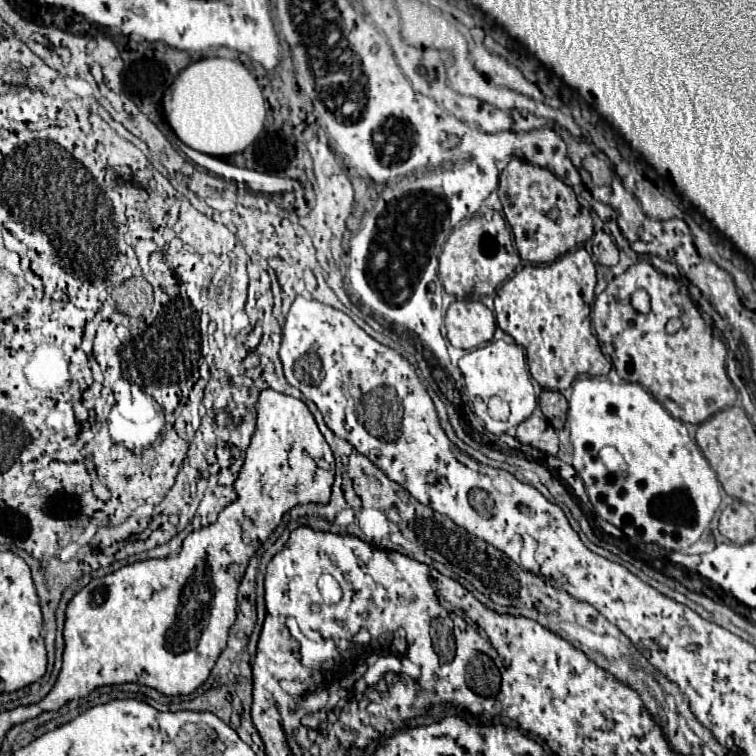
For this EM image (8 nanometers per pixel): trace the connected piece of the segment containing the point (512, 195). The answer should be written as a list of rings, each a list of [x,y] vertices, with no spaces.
[[[513,158],[499,176],[497,194],[503,204],[505,218],[515,234],[519,256],[527,262],[553,262],[593,236],[591,218],[583,214],[575,192],[545,168]]]

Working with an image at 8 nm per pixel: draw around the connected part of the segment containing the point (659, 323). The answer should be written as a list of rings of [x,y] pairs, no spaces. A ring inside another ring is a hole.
[[[635,262],[609,282],[609,286],[595,298],[593,326],[617,374],[623,380],[645,386],[673,418],[701,424],[723,408],[735,404],[737,392],[725,370],[727,350],[723,342],[713,336],[709,322],[701,316],[695,302],[681,292],[681,284],[675,278],[659,274],[651,264]],[[635,290],[647,290],[651,296],[649,314],[639,314],[631,306]],[[669,318],[681,320],[679,332],[665,332],[665,322]]]

